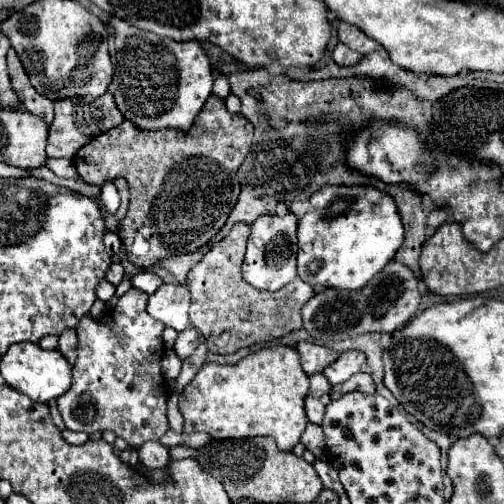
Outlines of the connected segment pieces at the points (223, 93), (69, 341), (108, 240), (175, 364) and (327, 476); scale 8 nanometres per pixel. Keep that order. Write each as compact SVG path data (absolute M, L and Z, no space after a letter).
M220 74L216 80L214 80L214 90L212 94L220 96L220 98L226 98L230 94L230 84L228 84L228 78L224 74Z
M64 330L58 340L58 350L62 356L68 360L70 366L76 364L76 332L74 330Z
M108 230L106 236L104 236L104 246L106 246L106 252L108 252L110 256L116 256L116 254L120 252L120 248L122 248L122 240Z
M166 350L162 355L161 366L164 378L167 381L175 380L178 374L180 374L182 362L180 362L180 358L174 354L174 350Z
M316 458L314 468L316 468L316 472L318 472L318 476L320 476L320 480L322 480L322 484L324 484L326 488L330 488L330 490L334 490L334 492L338 492L338 494L342 492L338 474L336 474L336 470L330 466L328 460L320 460L320 458Z

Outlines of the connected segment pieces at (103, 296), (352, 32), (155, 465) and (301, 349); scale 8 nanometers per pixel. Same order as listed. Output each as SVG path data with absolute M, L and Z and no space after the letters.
M102 280L102 282L98 284L98 288L96 288L96 294L98 294L98 298L100 298L102 302L108 302L108 300L114 296L114 292L116 292L116 286L110 284L110 282L106 282L106 280Z
M340 22L340 24L338 24L338 40L340 40L342 44L346 44L348 48L356 50L356 52L362 54L362 56L374 52L376 46L378 46L378 44L376 44L374 40L370 40L364 32L360 32L356 26L350 26L350 24L346 24L346 22Z
M146 442L144 446L140 446L138 450L138 456L140 456L140 464L148 470L158 470L158 468L164 468L170 458L168 458L168 448L162 446L160 442Z
M298 342L296 352L300 354L300 364L302 364L302 370L306 374L322 372L338 356L338 352L334 352L334 350L326 348L326 346L310 344L310 342Z

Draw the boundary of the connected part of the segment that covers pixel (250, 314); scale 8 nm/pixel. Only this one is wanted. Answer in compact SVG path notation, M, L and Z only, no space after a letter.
M246 222L234 224L228 236L216 242L204 258L188 272L188 288L192 294L190 322L206 338L206 346L214 354L232 354L244 346L264 342L264 336L280 338L302 328L302 306L314 296L314 288L296 276L278 292L258 290L242 278L242 262L250 226Z

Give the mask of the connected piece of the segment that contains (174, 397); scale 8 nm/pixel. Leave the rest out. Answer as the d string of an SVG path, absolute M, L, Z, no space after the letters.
M177 392L171 394L167 402L167 415L170 429L177 432L183 432L183 417L178 408L178 397Z

